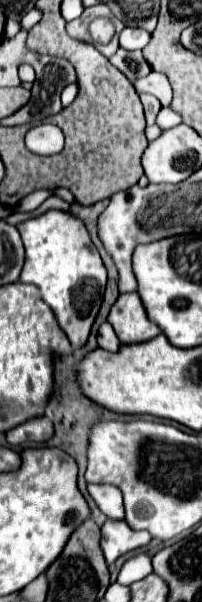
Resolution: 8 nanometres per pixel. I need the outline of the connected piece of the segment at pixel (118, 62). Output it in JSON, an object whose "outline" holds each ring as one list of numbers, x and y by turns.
{"outline":[[119,49,115,55,109,57,109,61,129,79,129,81,137,81,139,77,145,77,147,71,149,71,149,65,143,57,131,53,131,51,125,51,125,49]]}

